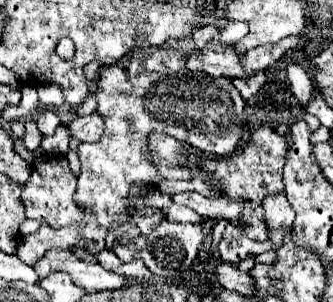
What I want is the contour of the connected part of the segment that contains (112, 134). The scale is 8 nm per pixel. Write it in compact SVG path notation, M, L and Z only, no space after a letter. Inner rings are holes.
M135 38L133 50L117 64L105 66L101 72L101 80L97 86L101 88L99 92L99 102L97 102L97 112L105 120L105 132L99 142L87 144L81 142L77 148L79 160L81 160L81 174L77 178L77 192L75 192L75 202L85 208L85 226L69 226L69 228L51 228L51 226L41 226L37 232L23 236L21 242L17 244L17 256L25 264L39 262L47 250L53 248L63 248L69 250L73 246L81 246L87 252L97 252L105 248L105 238L111 230L111 226L123 226L129 224L133 226L133 216L129 214L129 208L135 208L133 202L147 198L151 190L155 190L157 182L161 182L161 174L153 162L153 156L149 152L149 134L151 132L163 132L169 136L175 136L177 140L187 142L189 146L201 150L201 152L213 152L213 156L231 156L243 136L243 108L245 102L237 88L231 84L229 78L213 78L209 74L201 72L191 72L185 70L185 58L189 58L187 52L183 50L165 50L165 48L155 48L155 46L145 46L145 38ZM133 186L141 186L139 194L131 194Z

